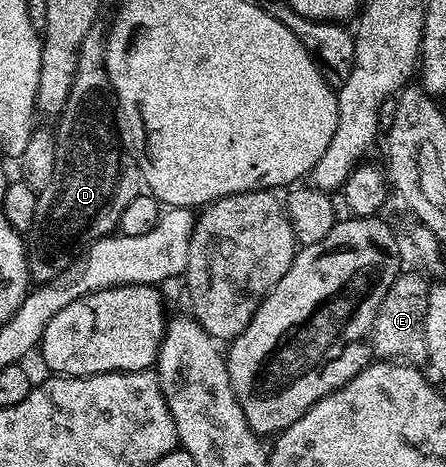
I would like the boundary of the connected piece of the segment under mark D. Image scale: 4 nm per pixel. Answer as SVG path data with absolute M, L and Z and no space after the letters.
M96 25L92 27L90 33L85 37L85 41L81 41L81 49L77 57L77 69L73 77L73 85L71 86L71 95L67 98L67 103L63 107L63 114L58 116L59 135L54 136L55 140L55 164L53 165L53 177L49 177L49 185L45 185L43 191L38 192L35 203L35 220L31 223L31 239L26 240L27 244L27 274L32 284L48 283L56 279L61 273L65 273L65 269L69 269L69 265L75 262L77 256L91 244L104 239L105 236L112 234L118 228L121 221L121 213L125 213L125 209L129 205L129 201L133 201L133 197L141 194L141 180L139 177L139 167L135 164L134 157L131 152L123 146L121 142L120 132L117 130L117 111L113 106L113 92L111 82L109 81L109 73L107 72L107 62L105 61L105 53L107 52L107 44L105 42L105 31L102 26Z

